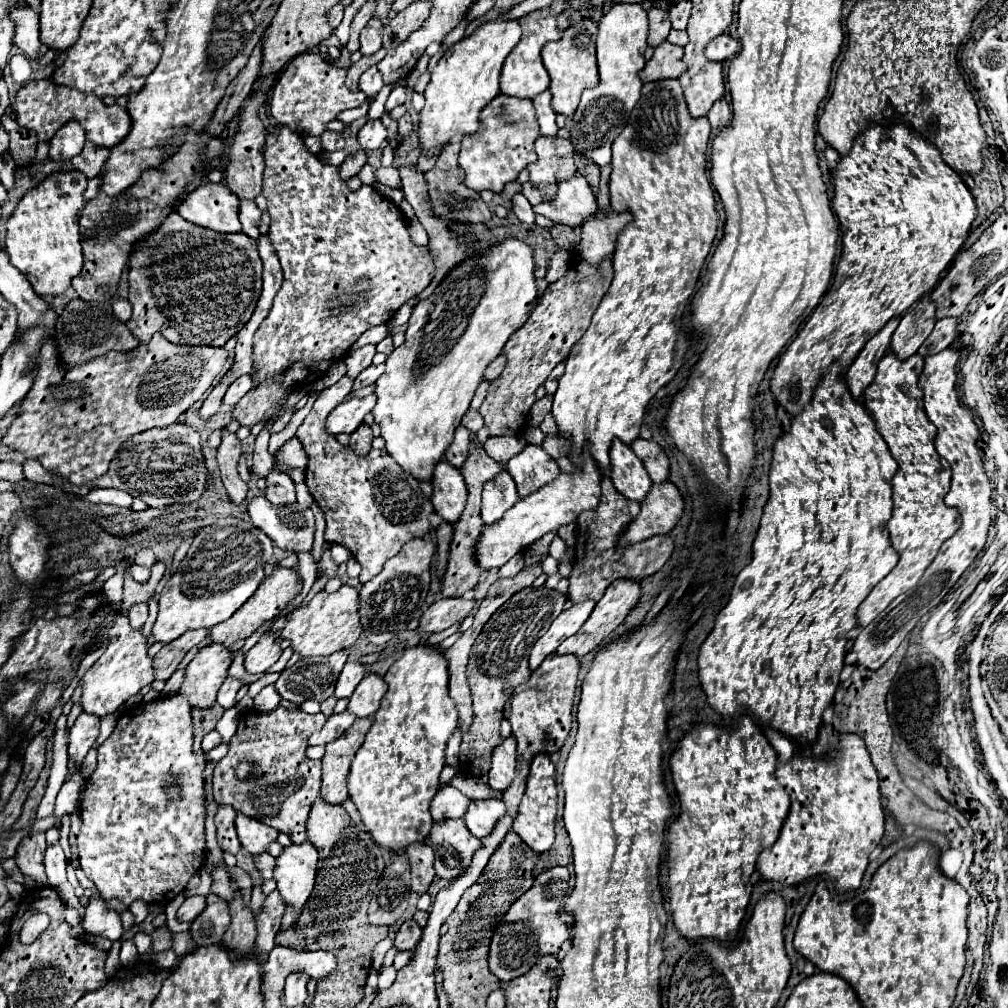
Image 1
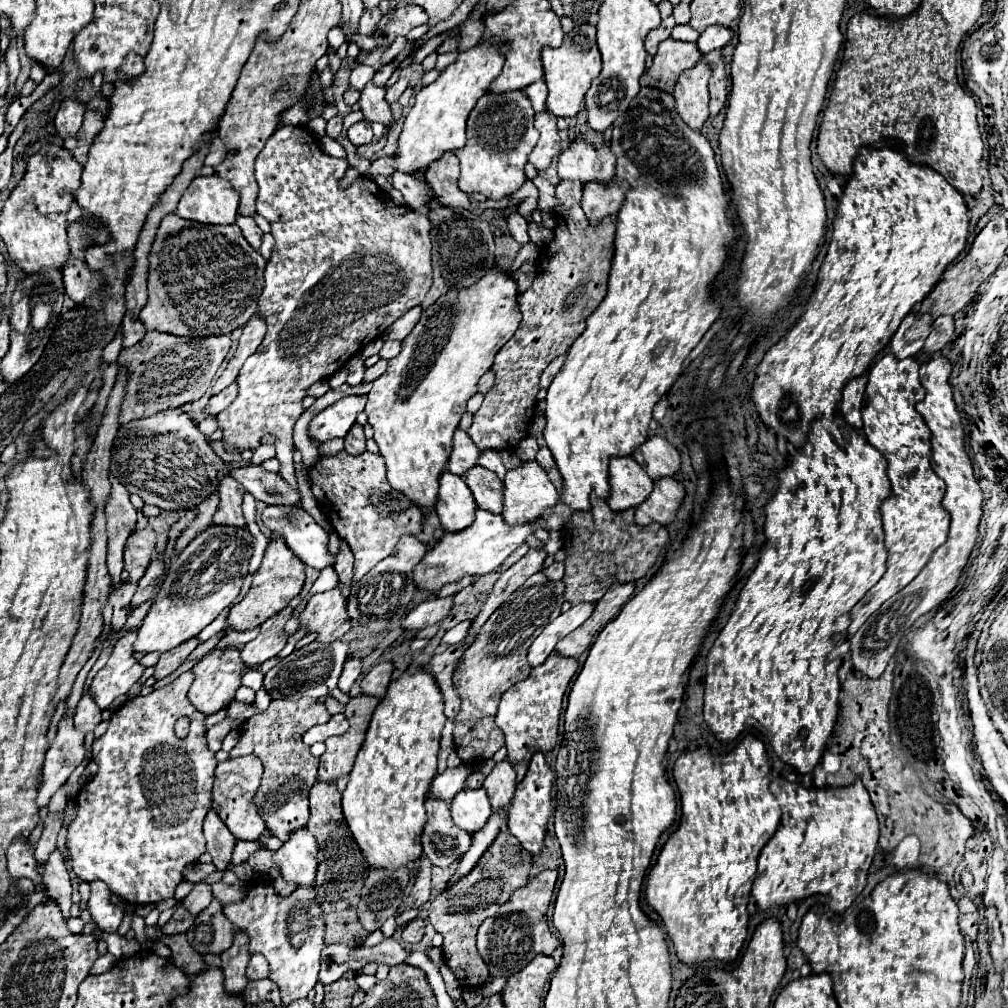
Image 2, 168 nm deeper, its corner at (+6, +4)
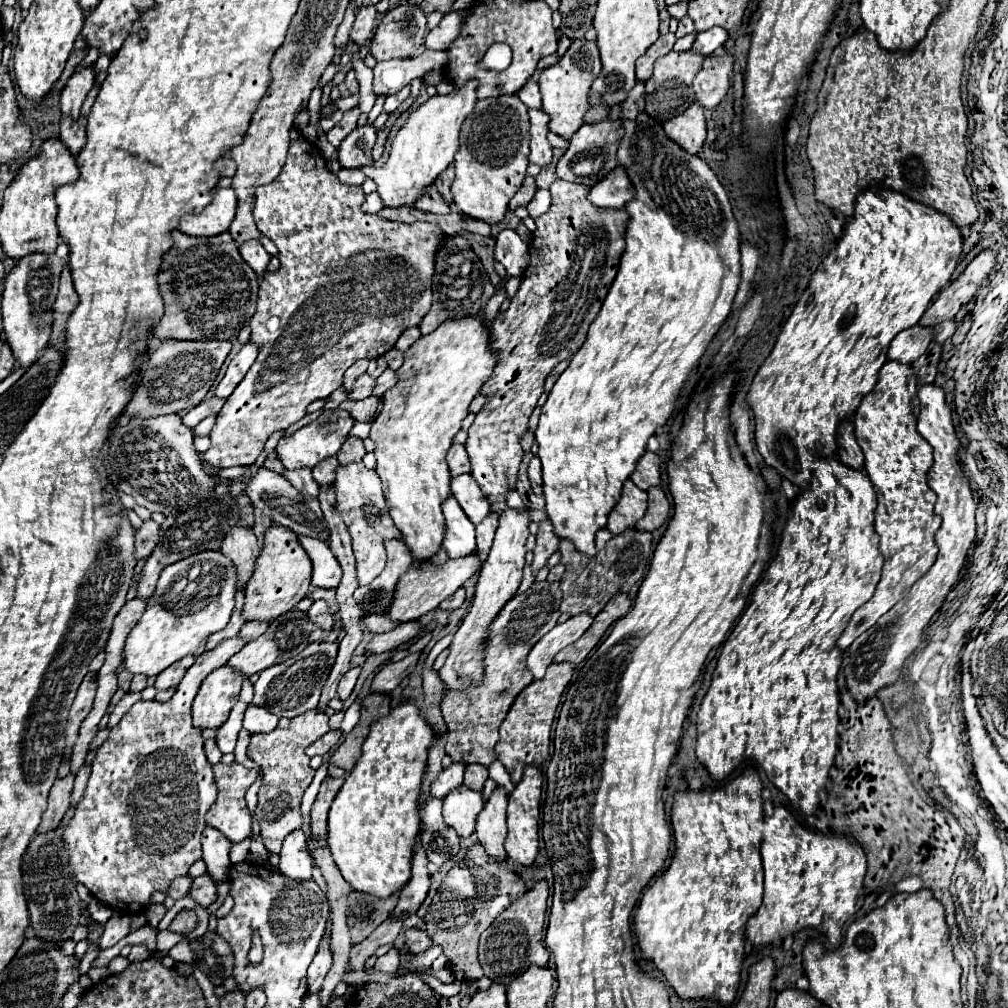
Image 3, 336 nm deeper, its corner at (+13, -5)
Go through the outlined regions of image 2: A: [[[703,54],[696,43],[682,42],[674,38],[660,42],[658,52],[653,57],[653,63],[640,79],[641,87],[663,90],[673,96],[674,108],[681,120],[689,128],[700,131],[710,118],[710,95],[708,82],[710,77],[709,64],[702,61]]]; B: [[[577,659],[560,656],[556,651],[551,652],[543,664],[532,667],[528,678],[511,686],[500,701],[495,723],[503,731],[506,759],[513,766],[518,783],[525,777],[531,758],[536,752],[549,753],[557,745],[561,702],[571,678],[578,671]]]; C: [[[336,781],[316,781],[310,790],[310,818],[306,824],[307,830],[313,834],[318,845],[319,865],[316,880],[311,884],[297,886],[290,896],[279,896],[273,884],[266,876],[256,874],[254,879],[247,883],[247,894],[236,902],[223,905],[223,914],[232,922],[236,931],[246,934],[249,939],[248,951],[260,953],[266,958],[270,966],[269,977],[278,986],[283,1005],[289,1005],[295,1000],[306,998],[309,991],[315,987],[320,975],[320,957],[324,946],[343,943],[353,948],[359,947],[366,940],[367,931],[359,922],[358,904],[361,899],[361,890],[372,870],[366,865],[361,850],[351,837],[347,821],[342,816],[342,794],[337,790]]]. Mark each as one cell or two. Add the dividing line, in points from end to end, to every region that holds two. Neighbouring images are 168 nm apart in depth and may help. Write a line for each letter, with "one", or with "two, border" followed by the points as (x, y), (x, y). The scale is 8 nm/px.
A: two, border (701, 61), (692, 68), (687, 69), (677, 79), (672, 95)
B: one
C: two, border (314, 883), (325, 921), (323, 940), (326, 944)

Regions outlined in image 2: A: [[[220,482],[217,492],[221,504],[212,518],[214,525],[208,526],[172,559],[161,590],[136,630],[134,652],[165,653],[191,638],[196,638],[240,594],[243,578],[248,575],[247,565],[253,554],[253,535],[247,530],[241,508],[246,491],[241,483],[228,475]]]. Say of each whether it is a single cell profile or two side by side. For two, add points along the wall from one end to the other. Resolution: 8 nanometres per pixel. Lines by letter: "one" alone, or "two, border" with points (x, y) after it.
A: two, border (214, 525), (230, 525), (246, 529)

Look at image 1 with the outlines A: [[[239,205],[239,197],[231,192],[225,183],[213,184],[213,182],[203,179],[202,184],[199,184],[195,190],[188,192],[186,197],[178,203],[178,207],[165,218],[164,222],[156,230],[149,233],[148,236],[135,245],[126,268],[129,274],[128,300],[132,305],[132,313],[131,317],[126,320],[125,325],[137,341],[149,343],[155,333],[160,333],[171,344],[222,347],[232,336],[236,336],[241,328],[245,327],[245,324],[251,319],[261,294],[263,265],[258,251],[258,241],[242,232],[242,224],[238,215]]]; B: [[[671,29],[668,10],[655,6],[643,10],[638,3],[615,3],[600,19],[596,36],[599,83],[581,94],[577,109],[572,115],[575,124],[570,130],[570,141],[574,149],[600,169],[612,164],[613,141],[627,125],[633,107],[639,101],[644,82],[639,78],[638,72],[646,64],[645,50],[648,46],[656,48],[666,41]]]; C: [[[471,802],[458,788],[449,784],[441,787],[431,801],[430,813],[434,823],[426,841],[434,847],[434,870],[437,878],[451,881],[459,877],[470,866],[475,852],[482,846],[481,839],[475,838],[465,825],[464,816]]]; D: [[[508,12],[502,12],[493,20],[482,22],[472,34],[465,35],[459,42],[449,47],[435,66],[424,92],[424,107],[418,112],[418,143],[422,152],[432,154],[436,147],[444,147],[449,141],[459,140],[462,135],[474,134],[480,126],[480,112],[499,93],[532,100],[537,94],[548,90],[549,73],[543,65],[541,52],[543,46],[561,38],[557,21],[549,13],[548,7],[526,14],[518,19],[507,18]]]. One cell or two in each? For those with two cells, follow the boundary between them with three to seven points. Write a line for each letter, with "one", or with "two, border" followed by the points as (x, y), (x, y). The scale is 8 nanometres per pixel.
A: two, border (174, 210), (183, 218), (202, 227), (219, 232), (241, 232)
B: two, border (646, 10), (645, 13), (648, 21), (646, 41), (648, 45)
C: two, border (463, 817), (448, 819), (433, 823)
D: two, border (518, 19), (521, 35), (501, 66), (499, 72), (500, 92)

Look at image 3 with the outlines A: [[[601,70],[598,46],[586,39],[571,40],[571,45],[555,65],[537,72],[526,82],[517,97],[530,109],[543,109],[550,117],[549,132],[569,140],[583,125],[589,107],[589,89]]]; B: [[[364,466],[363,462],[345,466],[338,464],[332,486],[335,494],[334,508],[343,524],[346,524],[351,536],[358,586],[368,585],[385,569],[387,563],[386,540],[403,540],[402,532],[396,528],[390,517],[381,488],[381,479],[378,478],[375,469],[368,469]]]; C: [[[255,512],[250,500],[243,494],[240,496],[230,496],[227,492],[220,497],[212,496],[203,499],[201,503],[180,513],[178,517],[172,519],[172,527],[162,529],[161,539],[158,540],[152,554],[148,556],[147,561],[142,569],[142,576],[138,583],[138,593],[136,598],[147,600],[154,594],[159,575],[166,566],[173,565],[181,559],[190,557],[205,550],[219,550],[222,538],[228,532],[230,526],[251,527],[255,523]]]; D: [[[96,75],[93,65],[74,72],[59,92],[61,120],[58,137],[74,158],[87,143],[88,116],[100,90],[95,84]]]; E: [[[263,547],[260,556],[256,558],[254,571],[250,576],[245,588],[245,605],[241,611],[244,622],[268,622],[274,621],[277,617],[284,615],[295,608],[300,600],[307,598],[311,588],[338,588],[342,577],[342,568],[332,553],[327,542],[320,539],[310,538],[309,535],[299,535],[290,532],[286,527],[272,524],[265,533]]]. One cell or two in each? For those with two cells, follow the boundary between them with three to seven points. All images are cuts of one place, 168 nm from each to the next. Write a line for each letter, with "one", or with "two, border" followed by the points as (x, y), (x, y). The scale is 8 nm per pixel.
A: two, border (536, 76), (541, 97), (541, 108)
B: one
C: one
D: two, border (95, 84), (85, 96), (77, 119), (64, 115), (61, 116)
E: two, border (297, 534), (296, 540), (306, 552), (311, 563), (310, 584), (312, 586)

